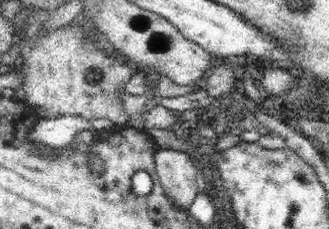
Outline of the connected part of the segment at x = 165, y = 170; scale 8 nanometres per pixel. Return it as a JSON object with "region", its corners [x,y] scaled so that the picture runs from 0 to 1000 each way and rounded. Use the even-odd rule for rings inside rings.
{"region":[[[483,651],[471,677],[471,738],[508,869],[544,913],[574,921],[599,869],[599,747],[574,694],[574,668],[526,668]]]}

